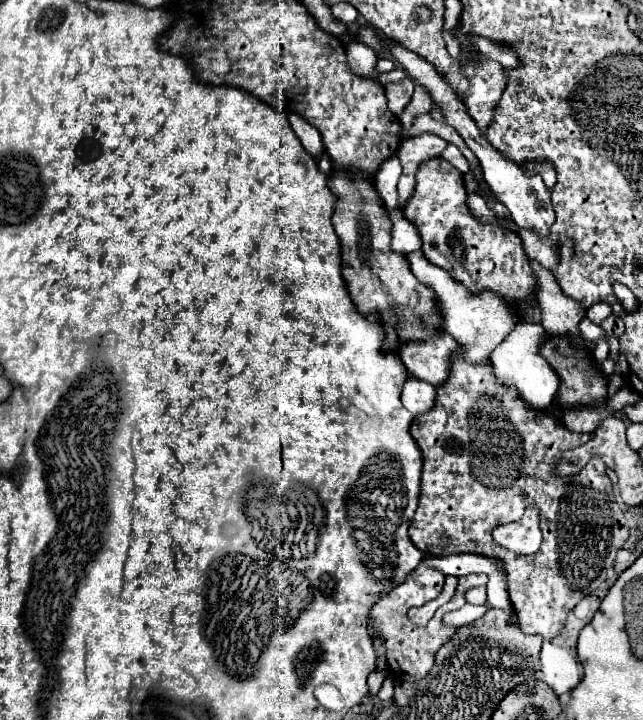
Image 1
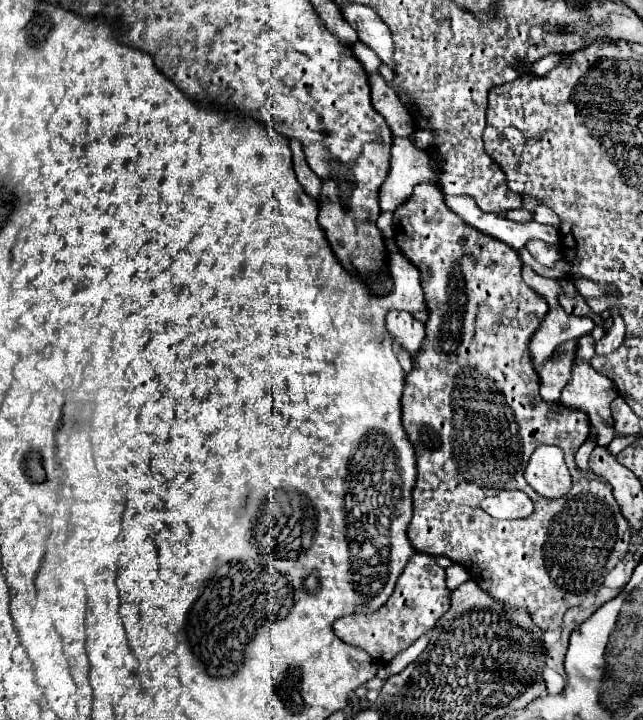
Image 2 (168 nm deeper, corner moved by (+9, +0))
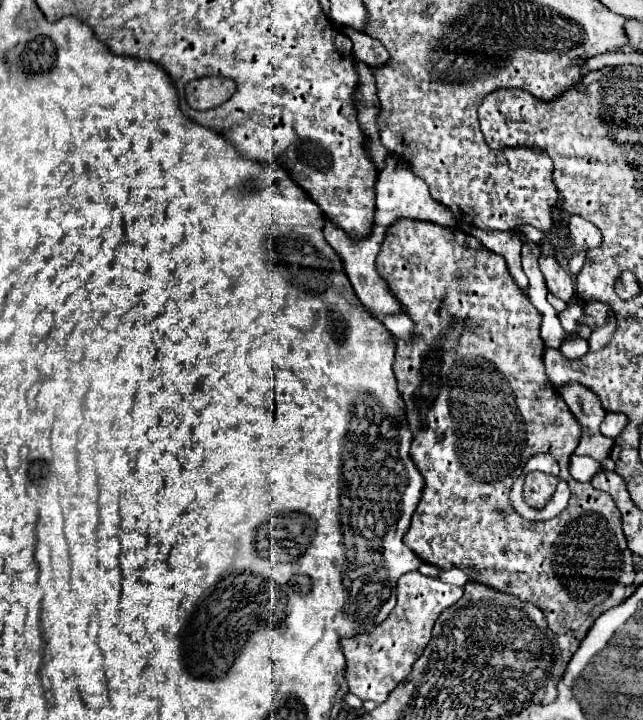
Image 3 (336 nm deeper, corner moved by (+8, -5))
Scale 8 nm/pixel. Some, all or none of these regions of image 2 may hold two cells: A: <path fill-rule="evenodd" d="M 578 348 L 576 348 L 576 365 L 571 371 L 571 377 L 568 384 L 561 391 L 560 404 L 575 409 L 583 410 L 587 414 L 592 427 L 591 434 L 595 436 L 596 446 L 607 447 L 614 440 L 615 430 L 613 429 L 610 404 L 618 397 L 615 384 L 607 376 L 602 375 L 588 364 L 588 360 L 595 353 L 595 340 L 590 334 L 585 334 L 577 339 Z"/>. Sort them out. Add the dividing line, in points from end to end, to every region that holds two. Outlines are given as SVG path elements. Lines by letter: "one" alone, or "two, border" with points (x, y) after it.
A: one

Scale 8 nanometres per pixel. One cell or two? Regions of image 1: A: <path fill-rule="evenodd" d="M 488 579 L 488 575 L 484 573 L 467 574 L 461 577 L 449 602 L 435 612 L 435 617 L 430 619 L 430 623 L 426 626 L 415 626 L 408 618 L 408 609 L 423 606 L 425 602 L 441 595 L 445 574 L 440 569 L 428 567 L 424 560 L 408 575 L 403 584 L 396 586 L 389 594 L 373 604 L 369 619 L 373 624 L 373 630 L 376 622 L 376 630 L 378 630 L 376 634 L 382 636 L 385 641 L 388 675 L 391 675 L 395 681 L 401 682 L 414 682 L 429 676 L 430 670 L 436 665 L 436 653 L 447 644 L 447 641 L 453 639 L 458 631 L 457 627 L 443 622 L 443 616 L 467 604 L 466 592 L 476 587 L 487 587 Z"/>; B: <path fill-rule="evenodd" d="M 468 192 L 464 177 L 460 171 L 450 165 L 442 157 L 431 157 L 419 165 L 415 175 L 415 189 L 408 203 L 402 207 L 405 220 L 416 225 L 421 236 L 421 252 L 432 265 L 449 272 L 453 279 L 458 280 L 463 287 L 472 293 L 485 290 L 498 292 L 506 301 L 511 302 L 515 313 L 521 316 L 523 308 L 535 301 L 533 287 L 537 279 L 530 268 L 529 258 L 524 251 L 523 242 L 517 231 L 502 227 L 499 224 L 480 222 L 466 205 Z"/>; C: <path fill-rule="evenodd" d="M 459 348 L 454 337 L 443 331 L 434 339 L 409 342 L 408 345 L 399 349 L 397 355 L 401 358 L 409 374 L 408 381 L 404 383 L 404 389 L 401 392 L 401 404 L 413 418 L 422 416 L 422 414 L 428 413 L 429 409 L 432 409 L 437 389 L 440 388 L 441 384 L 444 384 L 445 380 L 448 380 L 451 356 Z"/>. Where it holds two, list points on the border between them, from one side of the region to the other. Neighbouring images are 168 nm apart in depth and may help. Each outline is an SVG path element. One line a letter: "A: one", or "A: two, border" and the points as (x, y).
A: one
B: one
C: two, border (409, 377), (415, 376), (418, 379), (424, 379), (436, 389)

